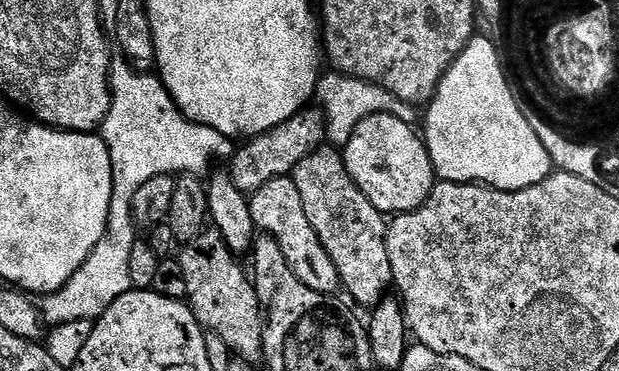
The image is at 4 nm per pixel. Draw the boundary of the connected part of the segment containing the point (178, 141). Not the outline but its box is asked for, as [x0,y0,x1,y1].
[36,58,233,326]

